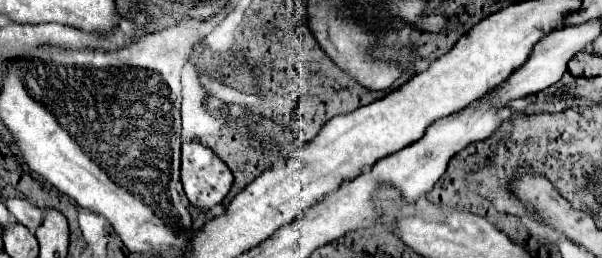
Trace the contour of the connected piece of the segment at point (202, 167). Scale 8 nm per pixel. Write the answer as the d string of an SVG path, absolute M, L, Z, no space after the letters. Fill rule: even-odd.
M198 140L182 144L182 186L188 200L210 210L224 200L232 186L228 166Z

